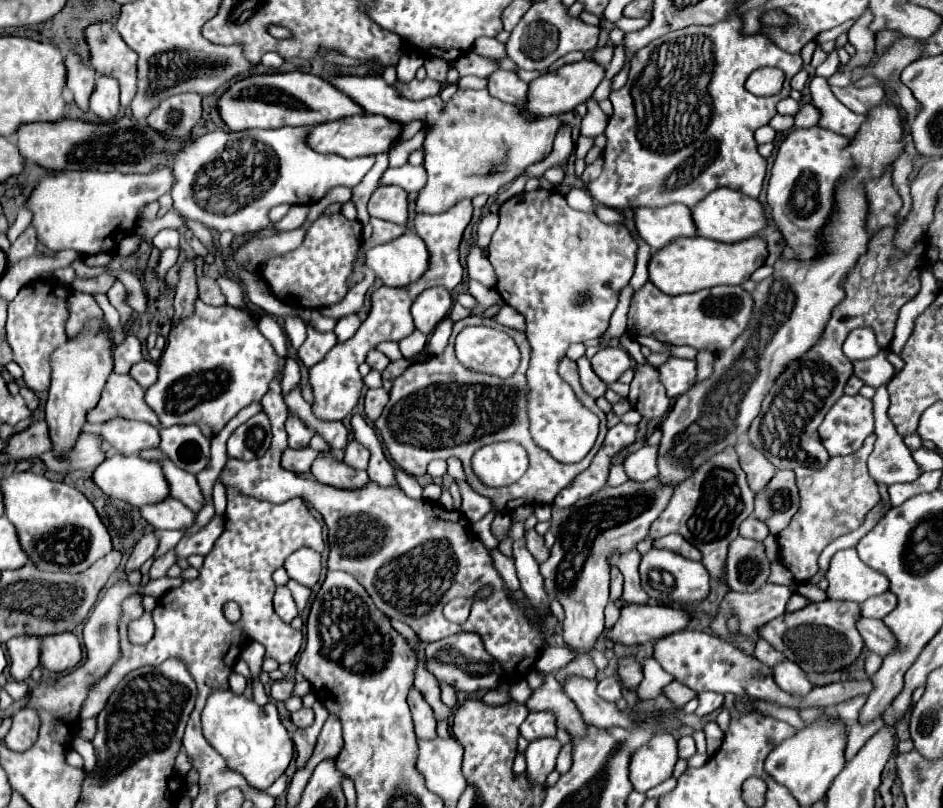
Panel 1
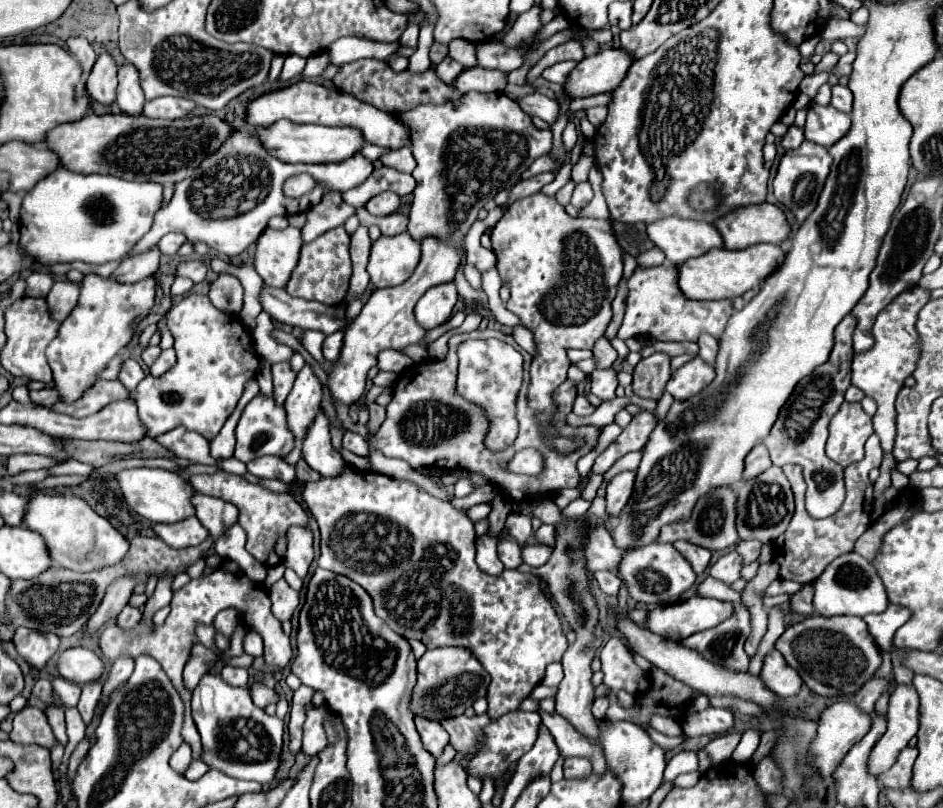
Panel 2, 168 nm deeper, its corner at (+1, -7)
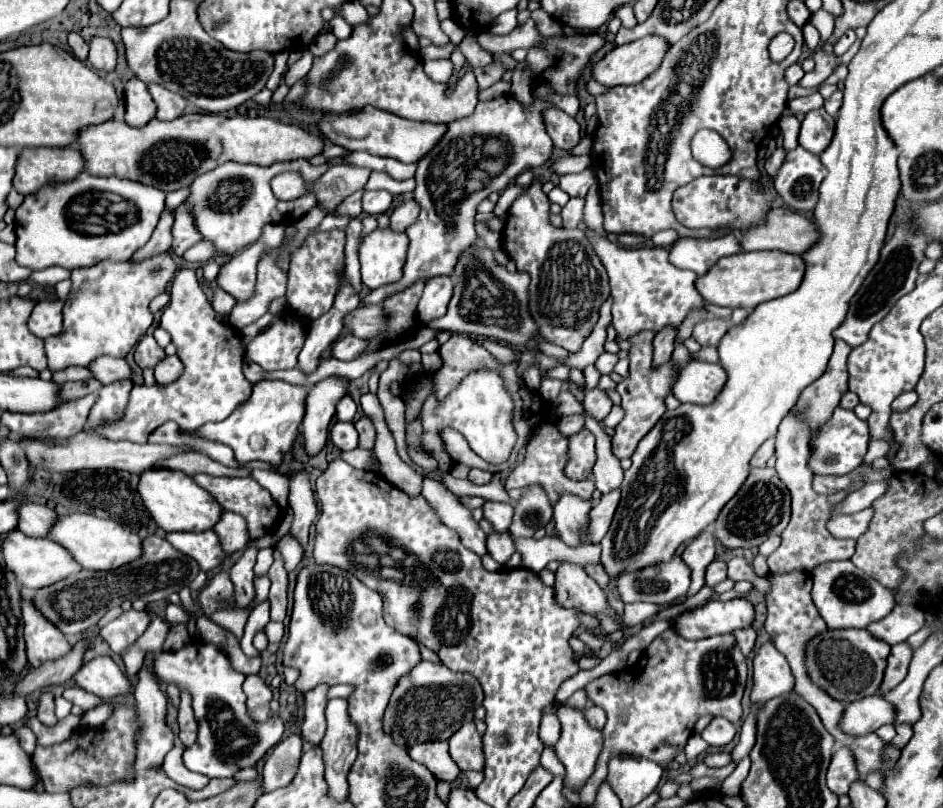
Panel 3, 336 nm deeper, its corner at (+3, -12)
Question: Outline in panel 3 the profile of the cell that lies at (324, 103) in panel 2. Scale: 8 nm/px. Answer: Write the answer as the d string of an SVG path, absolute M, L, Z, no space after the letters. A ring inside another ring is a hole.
M368 106L356 114L336 114L336 116L324 114L320 120L320 130L334 144L344 146L352 152L364 150L374 156L388 156L388 158L396 158L404 164L416 164L416 160L420 160L420 156L426 156L436 146L436 140L440 140L440 136L444 136L444 132L448 128L444 124L406 120L406 118L400 118L400 116L394 116L394 114L388 114L388 112Z

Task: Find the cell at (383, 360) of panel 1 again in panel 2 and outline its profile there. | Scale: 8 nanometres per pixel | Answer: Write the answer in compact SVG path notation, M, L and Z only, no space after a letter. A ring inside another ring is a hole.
M386 349L382 353L378 353L378 369L380 371L392 371L392 373L402 373L406 371L406 367L410 367L414 361L406 355L402 355L400 351L394 349Z

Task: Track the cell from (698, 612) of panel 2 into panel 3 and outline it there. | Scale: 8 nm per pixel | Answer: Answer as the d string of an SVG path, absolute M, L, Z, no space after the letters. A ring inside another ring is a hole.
M734 598L728 602L708 602L702 608L688 610L678 616L674 628L688 640L700 640L752 626L752 622L754 606L746 598Z

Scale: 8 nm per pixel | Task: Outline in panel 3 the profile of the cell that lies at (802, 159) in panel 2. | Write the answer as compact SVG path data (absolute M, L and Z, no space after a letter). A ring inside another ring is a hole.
M796 146L786 154L784 164L774 178L774 188L788 206L806 212L814 210L824 176L826 168L820 158L802 146Z

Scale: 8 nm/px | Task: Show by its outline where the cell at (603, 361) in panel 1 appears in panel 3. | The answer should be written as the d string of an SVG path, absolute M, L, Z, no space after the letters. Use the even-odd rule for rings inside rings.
M594 388L594 390L586 392L582 406L584 406L584 414L586 414L586 416L592 416L592 418L596 418L598 422L602 422L602 420L608 416L608 412L610 412L612 402L610 402L610 398L606 396L606 392Z

